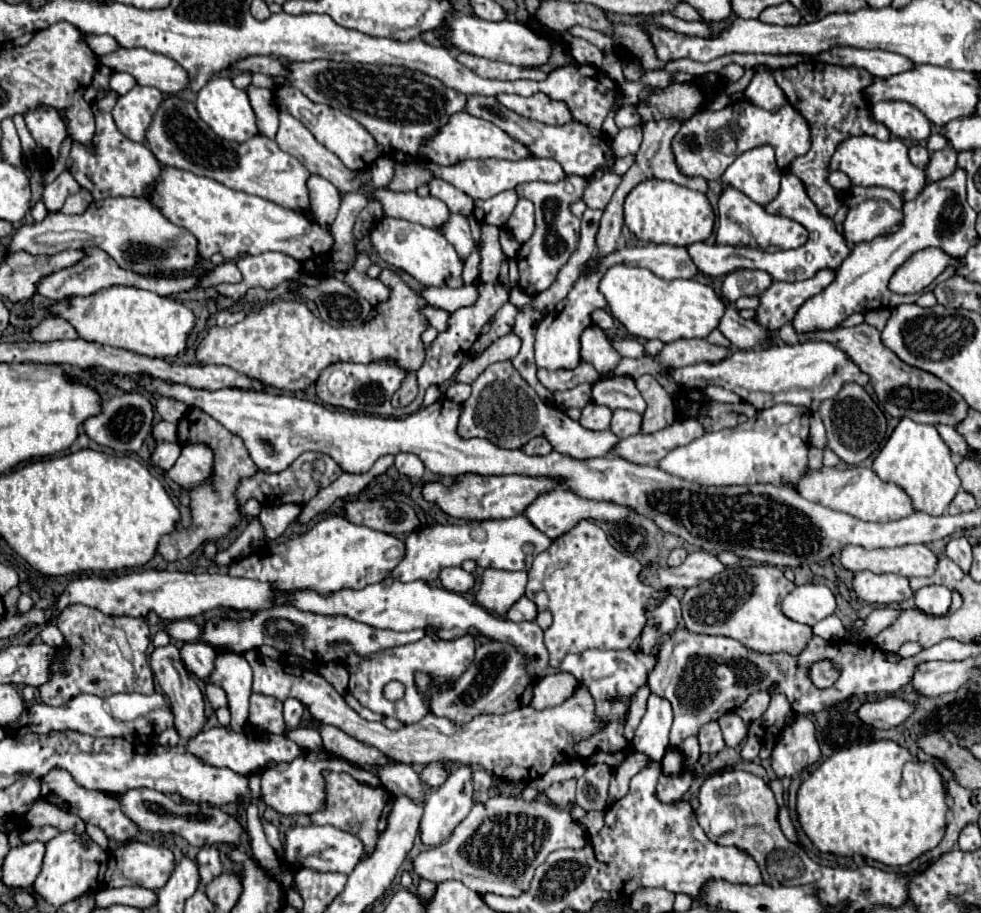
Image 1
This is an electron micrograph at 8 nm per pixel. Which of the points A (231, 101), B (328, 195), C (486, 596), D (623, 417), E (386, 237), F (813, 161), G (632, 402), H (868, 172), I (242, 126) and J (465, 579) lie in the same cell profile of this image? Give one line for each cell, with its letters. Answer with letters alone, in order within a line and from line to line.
A I
B
C
D
E
F
G
H
J

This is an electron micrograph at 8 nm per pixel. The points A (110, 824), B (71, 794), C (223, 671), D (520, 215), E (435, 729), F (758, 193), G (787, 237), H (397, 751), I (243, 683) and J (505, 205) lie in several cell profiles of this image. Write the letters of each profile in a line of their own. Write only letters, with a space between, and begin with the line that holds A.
A B
C I
D
E H
F
G
J

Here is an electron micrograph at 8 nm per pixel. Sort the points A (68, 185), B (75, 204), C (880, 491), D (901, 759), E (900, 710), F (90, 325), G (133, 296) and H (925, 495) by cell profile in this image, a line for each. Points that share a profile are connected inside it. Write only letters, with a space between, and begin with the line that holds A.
A
B
C
D
E
F G
H

